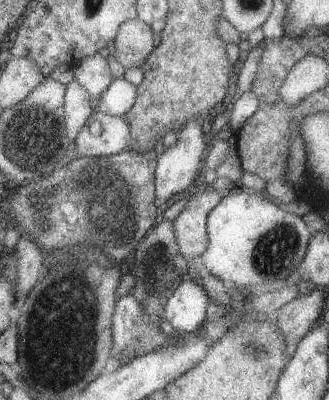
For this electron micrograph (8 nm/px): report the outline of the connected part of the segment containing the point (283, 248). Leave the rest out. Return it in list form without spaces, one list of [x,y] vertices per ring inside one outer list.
[[[233,187],[226,195],[223,195],[220,202],[208,212],[205,225],[208,246],[200,256],[202,271],[218,280],[232,282],[236,288],[238,286],[243,288],[248,284],[271,287],[290,276],[296,278],[296,268],[304,260],[303,256],[312,233],[300,216],[285,212],[268,200],[254,195],[254,191],[243,187]]]

